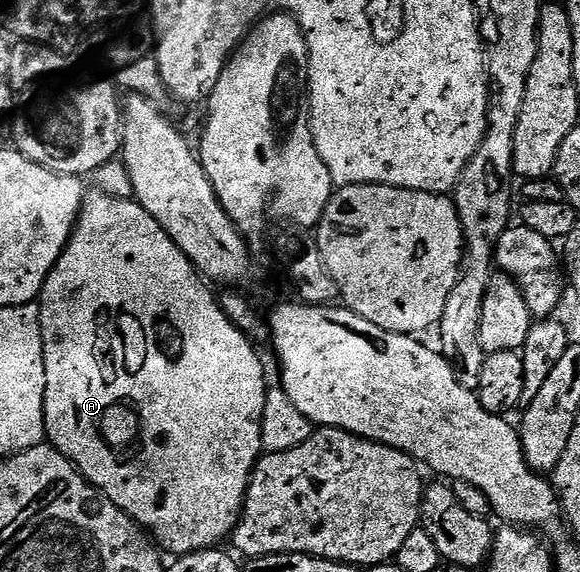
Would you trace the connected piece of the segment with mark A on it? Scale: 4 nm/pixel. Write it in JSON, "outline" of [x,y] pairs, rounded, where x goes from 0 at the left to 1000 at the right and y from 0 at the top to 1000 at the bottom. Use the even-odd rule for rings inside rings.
{"outline":[[[186,341],[166,343],[155,343],[148,350],[133,388],[133,397],[126,402],[126,411],[119,418],[119,430],[112,434],[109,446],[95,460],[91,472],[84,476],[84,486],[78,491],[78,500],[72,502],[67,521],[71,577],[74,579],[74,614],[78,615],[78,654],[81,656],[81,670],[78,671],[78,762],[83,776],[103,788],[164,853],[172,855],[178,865],[184,865],[184,872],[191,872],[191,879],[198,879],[198,886],[205,886],[222,906],[234,911],[245,925],[255,928],[266,948],[286,969],[317,970],[321,967],[343,967],[348,960],[366,960],[379,955],[383,951],[381,944],[386,939],[388,944],[400,941],[403,925],[414,918],[429,865],[429,844],[436,837],[445,806],[453,797],[450,762],[453,760],[453,715],[457,712],[457,689],[460,685],[460,671],[457,673],[457,638],[450,633],[450,624],[443,619],[441,607],[429,598],[434,594],[388,549],[378,519],[372,519],[359,505],[362,500],[357,497],[355,486],[341,477],[340,469],[333,465],[333,458],[328,456],[321,442],[293,418],[283,397],[274,390],[267,390],[264,378],[250,364],[236,357],[234,350],[219,344],[191,344]]]}

